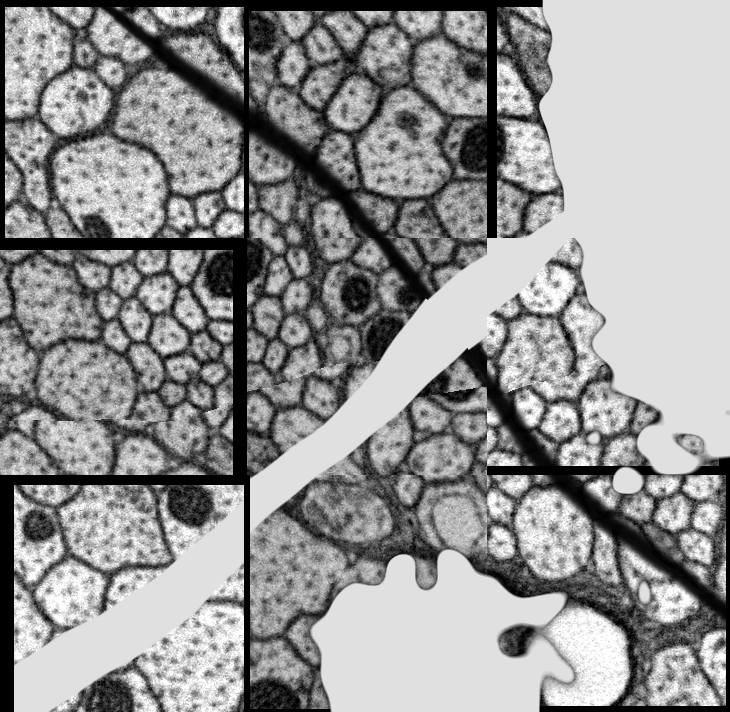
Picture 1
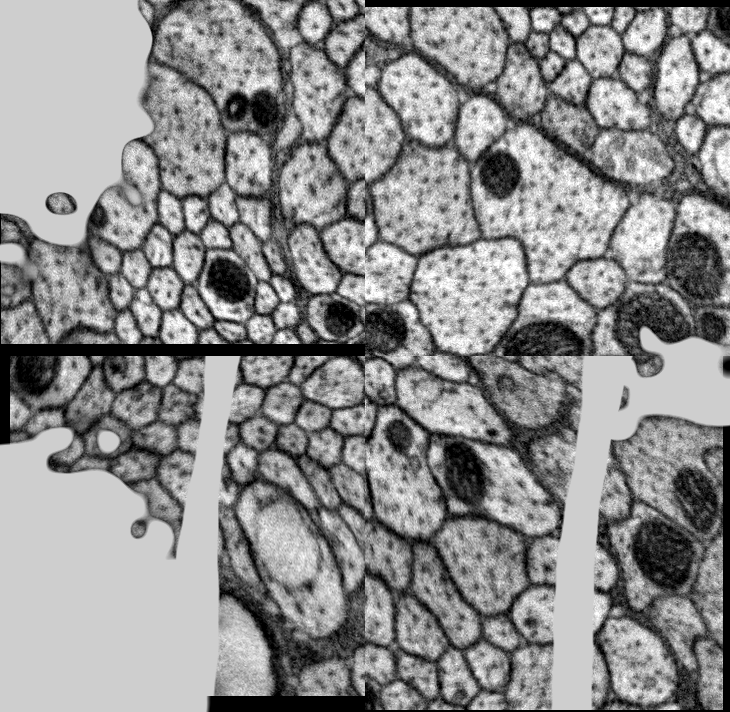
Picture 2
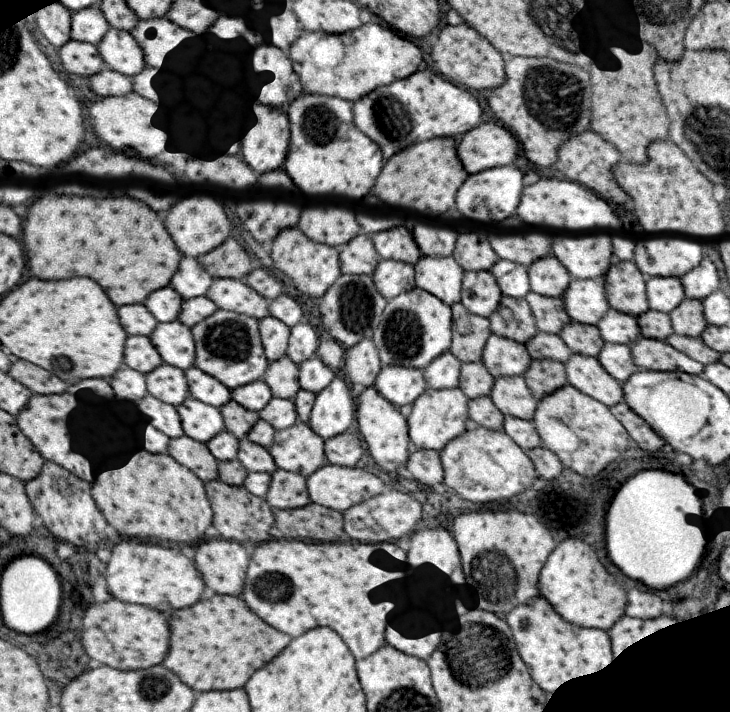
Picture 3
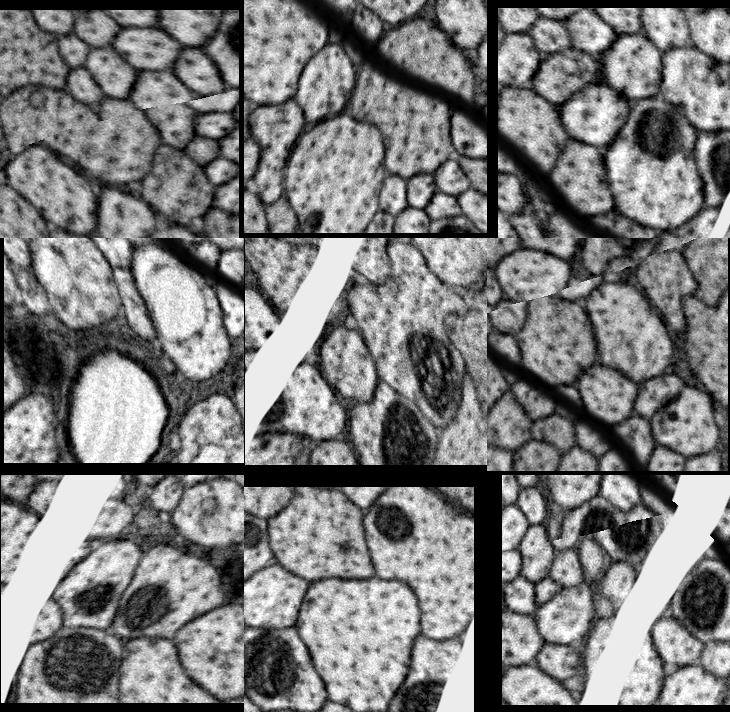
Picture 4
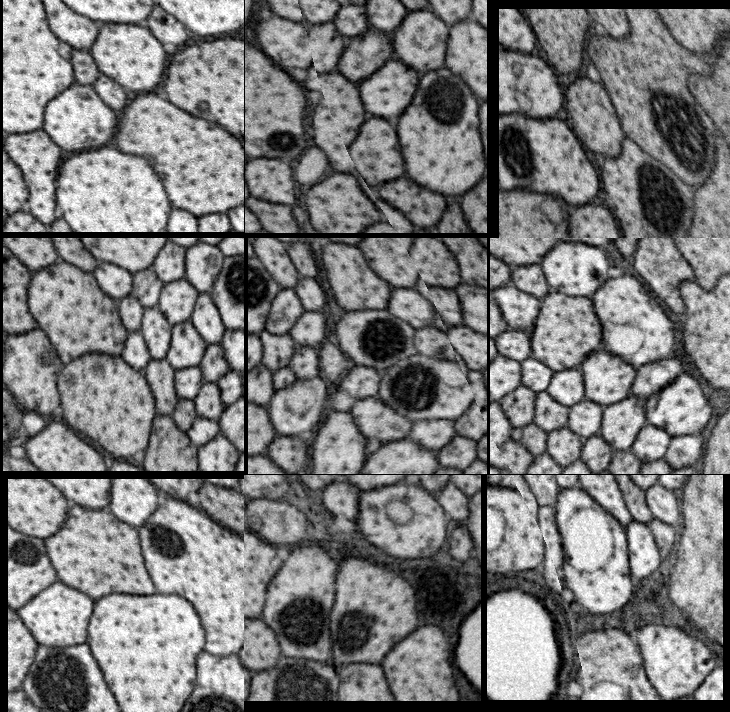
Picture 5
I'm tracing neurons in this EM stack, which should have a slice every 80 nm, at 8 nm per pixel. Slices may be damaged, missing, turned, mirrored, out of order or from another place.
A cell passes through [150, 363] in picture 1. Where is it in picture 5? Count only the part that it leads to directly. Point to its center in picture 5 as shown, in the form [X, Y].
[161, 378]

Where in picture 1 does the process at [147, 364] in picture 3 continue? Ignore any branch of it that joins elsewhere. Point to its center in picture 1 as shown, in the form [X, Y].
[151, 257]

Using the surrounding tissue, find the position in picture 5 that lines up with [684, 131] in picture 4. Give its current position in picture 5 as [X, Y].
[468, 96]

